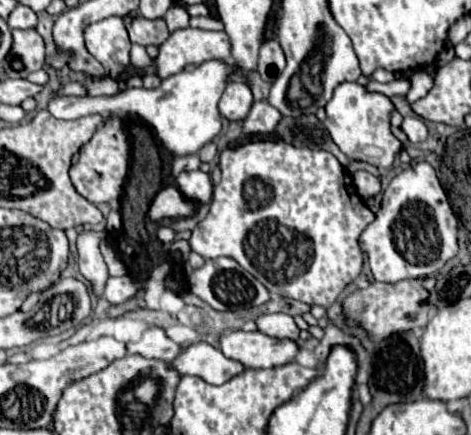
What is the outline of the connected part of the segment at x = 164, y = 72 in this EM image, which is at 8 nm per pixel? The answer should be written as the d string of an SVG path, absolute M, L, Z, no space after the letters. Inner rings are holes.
M192 17L190 19L192 27L200 27L200 29L180 29L174 31L166 43L160 45L160 53L156 57L156 67L158 67L158 75L170 77L178 71L182 71L186 65L198 65L202 61L208 59L230 59L230 39L226 35L226 31L206 31L206 29L222 29L222 21L216 17Z

